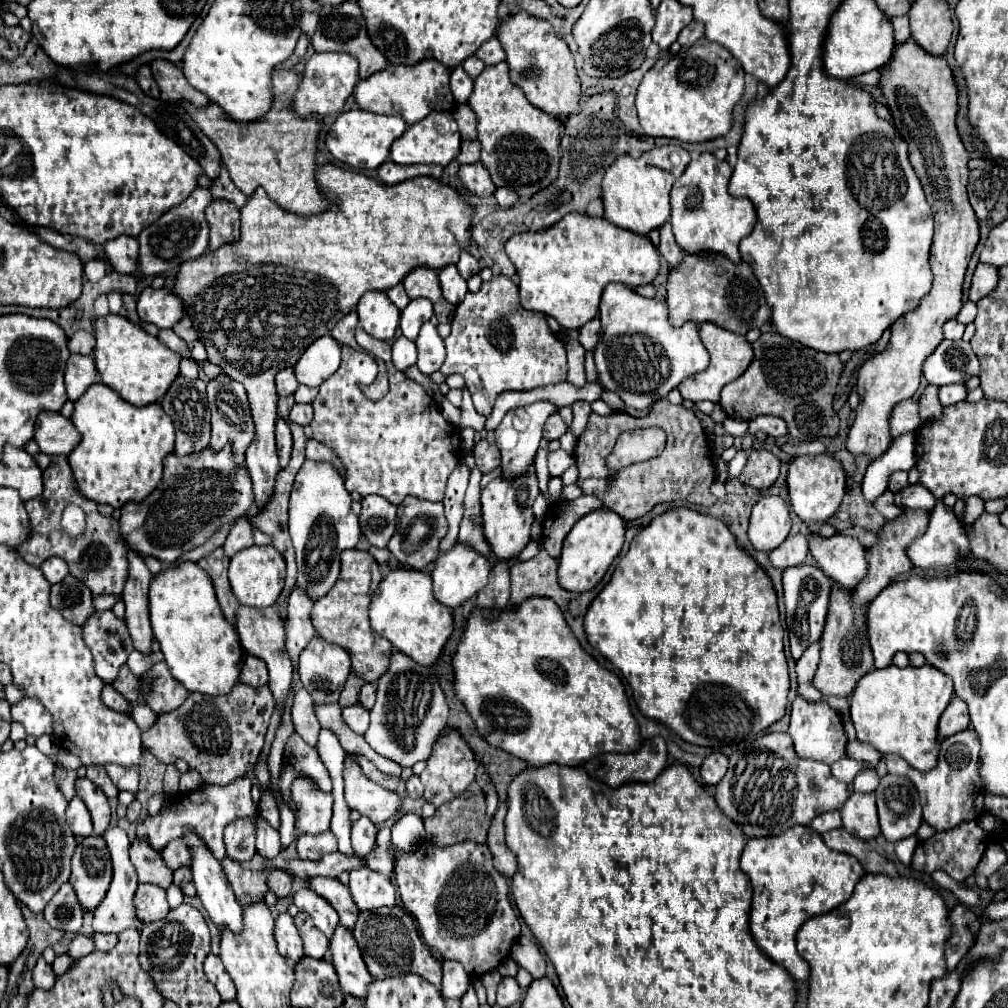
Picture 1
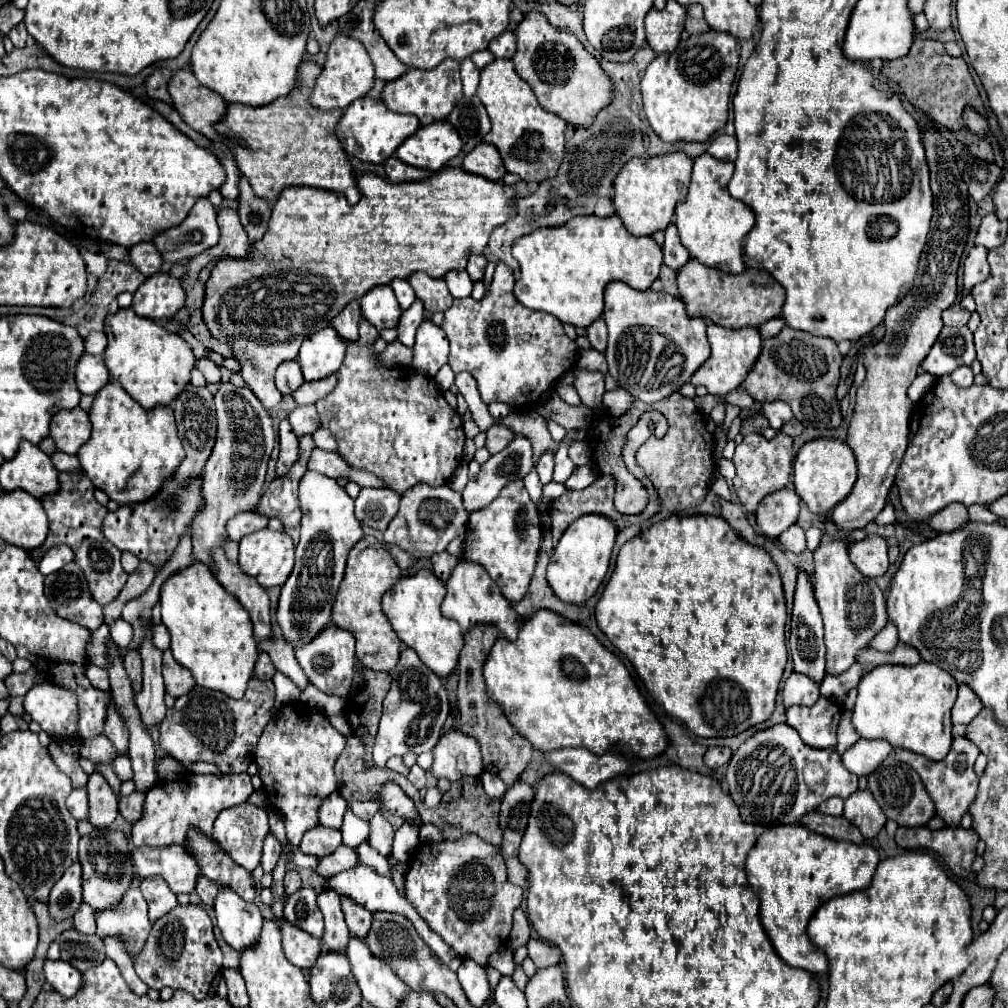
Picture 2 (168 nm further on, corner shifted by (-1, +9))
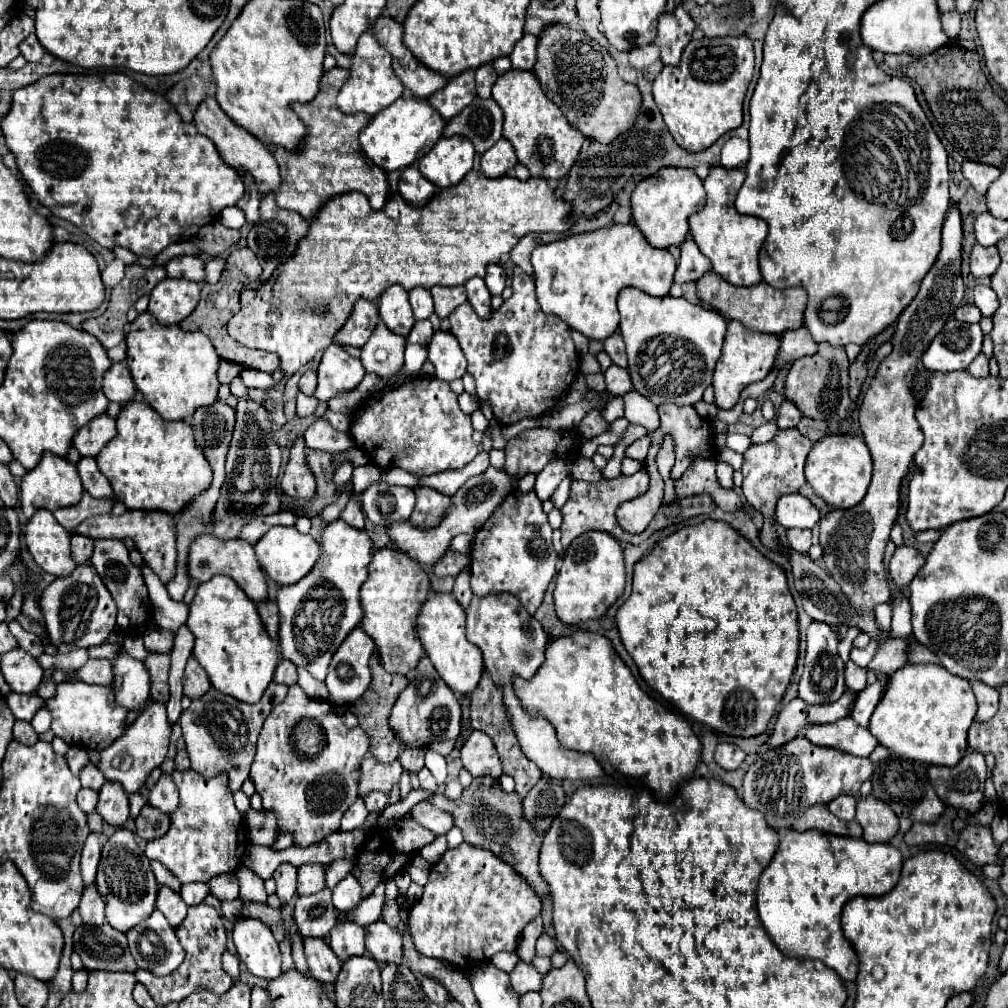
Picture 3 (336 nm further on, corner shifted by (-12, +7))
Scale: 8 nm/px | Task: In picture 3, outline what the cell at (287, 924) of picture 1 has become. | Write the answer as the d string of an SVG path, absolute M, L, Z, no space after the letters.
M306 937L304 953L314 979L318 979L320 983L334 983L334 979L338 977L338 971L342 969L342 961L334 955L330 945L324 939Z

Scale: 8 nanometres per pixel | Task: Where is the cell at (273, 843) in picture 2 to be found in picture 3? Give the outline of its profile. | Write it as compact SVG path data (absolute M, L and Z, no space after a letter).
M282 863L276 871L274 871L274 881L276 881L276 895L282 901L282 905L288 905L290 899L296 895L296 867L290 863Z

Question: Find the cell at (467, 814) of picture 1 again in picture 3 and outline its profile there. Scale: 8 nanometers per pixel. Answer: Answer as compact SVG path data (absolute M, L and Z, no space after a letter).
M478 777L472 781L470 787L466 787L460 795L460 799L442 799L442 805L434 801L438 807L446 807L454 815L456 827L462 831L464 841L492 851L494 855L502 857L514 871L522 877L526 877L526 883L534 889L534 893L540 899L548 897L548 887L546 881L542 879L538 871L538 861L540 861L540 847L542 847L542 835L532 827L528 819L524 819L524 809L522 809L522 797L516 793L504 793L500 783L488 777Z

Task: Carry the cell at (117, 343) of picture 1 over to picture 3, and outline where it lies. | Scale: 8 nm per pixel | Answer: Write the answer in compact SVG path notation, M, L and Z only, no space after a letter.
M146 311L130 323L126 343L126 363L138 391L166 421L188 421L198 407L208 407L218 401L220 381L216 373L220 357L204 333L188 333L178 325L160 325Z

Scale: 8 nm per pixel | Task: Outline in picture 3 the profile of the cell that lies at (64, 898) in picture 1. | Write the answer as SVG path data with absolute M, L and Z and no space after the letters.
M90 833L84 849L82 849L82 877L84 885L90 885L96 877L96 867L100 861L100 851L102 851L102 839L98 833Z

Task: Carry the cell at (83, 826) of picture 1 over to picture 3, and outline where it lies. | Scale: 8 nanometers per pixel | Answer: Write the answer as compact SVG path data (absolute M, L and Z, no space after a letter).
M80 789L80 793L78 793L78 807L84 813L92 813L92 811L96 811L96 805L98 805L98 793L92 791L92 789Z

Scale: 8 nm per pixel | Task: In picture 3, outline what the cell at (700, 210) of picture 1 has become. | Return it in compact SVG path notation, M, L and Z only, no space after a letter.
M712 167L710 169L710 175L706 177L704 181L704 187L706 187L706 205L694 213L690 217L690 233L696 241L696 245L700 247L700 251L712 261L712 271L722 275L722 279L738 285L738 287L752 287L754 283L762 281L762 275L760 275L760 269L758 269L758 253L760 253L760 247L768 235L768 225L764 219L758 219L758 217L750 217L750 215L740 215L734 207L734 199L736 199L736 191L742 187L744 183L744 171L740 169L730 169L726 171L724 167Z

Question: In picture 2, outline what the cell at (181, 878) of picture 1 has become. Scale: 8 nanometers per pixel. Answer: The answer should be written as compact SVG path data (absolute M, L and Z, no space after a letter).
M199 875L197 883L195 883L195 893L201 897L201 901L207 907L213 907L213 901L215 901L215 895L217 895L217 887L215 887L215 883L211 879Z

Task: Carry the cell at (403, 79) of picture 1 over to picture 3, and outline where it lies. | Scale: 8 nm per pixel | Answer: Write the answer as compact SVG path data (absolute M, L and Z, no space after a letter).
M464 71L464 73L456 75L456 77L452 77L444 89L436 91L428 99L428 103L442 115L444 121L450 121L466 105L470 105L474 97L476 97L474 71Z

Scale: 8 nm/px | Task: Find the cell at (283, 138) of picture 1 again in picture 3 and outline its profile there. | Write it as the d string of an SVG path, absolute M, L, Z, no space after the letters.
M336 67L332 71L326 71L322 75L322 87L316 99L310 103L292 105L294 111L300 115L300 119L308 127L308 137L304 143L306 147L302 147L298 153L290 153L280 147L272 149L282 173L282 183L276 189L278 207L298 211L308 221L322 209L324 203L328 203L330 197L336 197L342 193L362 191L370 199L370 205L374 211L380 211L386 205L386 199L390 195L386 171L370 163L370 159L366 159L366 155L362 155L362 149L358 147L358 135L362 127L370 121L370 115L364 115L364 113L346 115L338 111L336 95L346 83L346 79L350 79L348 69Z

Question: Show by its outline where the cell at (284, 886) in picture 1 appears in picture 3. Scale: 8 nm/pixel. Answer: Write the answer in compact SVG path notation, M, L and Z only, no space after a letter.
M304 863L298 867L298 895L312 895L324 887L324 867L320 863Z

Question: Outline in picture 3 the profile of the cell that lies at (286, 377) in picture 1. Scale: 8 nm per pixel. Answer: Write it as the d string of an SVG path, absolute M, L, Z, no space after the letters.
M306 371L302 377L300 377L300 383L298 383L300 391L304 395L312 395L314 389L316 389L316 373L314 371Z

